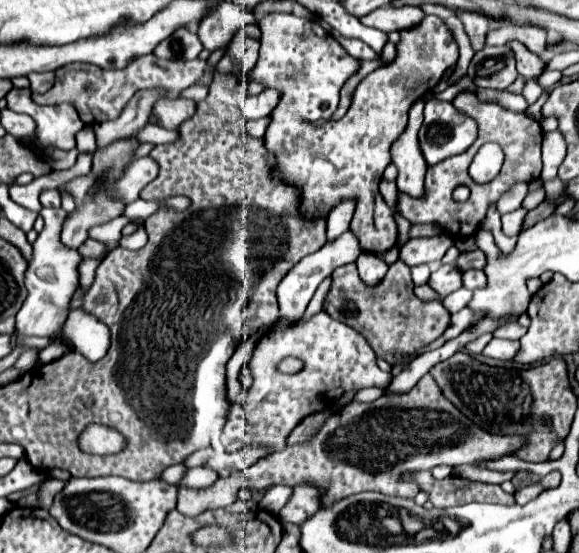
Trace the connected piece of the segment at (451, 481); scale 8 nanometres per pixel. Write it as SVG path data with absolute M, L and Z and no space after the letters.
M426 470L418 474L404 472L402 480L416 482L418 488L428 494L428 500L432 502L432 506L438 510L468 504L468 502L496 502L496 504L510 506L515 504L514 495L504 492L500 486L472 482L460 476L448 476L444 480L436 480L432 472Z

